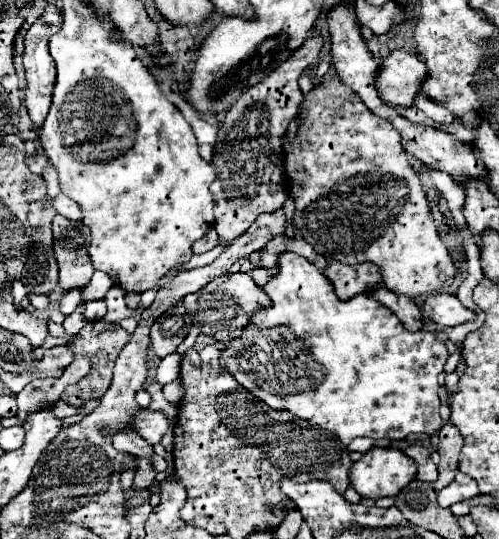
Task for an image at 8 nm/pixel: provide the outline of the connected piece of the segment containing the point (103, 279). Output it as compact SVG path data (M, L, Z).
M95 271L91 283L81 289L81 293L83 293L83 303L105 299L105 295L107 295L107 291L109 291L111 287L113 287L113 283L111 283L109 275L103 273L103 271Z

